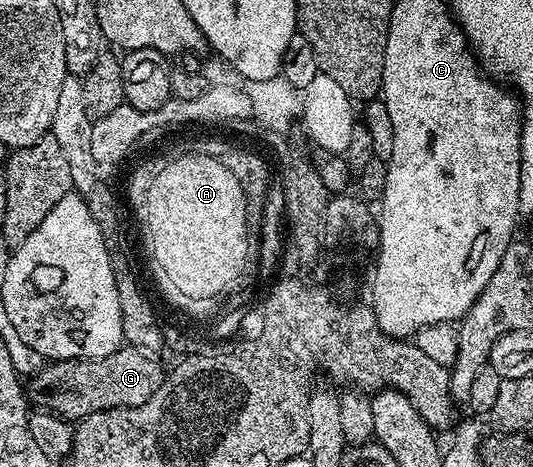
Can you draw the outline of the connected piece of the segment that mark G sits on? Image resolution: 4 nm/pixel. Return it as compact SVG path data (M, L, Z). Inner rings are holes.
M121 347L110 355L79 361L52 361L44 370L31 378L30 397L37 406L63 417L69 423L81 421L86 415L94 415L107 409L139 407L158 391L166 379L163 369L151 352L133 347Z

